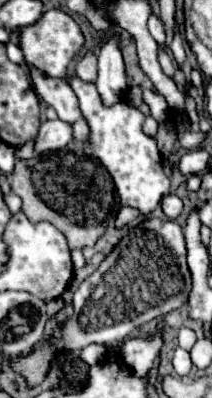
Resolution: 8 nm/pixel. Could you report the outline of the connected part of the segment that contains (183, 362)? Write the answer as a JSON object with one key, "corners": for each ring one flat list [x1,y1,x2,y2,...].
{"corners":[[175,348,175,354,173,354,173,368,179,376,187,376,189,370,191,370,191,358,189,358,189,352,183,350,183,348]]}

